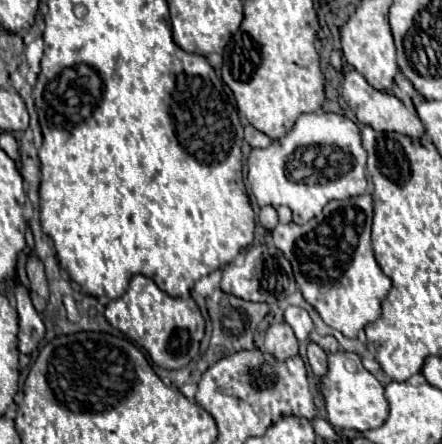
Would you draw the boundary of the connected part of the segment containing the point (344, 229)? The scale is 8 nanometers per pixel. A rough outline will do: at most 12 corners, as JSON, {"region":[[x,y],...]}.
{"region":[[373,198],[277,224],[297,288],[347,338],[379,318],[391,278]]}

